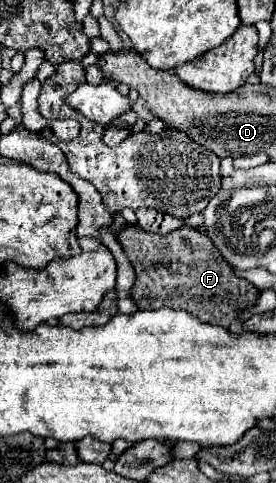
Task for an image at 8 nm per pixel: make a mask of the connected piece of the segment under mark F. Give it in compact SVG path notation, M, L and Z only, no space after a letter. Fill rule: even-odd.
M124 227L118 233L118 243L136 273L130 297L136 301L138 309L186 309L202 323L228 329L238 317L238 311L242 311L242 307L250 307L250 303L258 299L258 289L236 277L232 267L214 251L210 237L194 227L180 227L170 235L148 233L140 227ZM230 295L242 295L242 299L230 299Z

